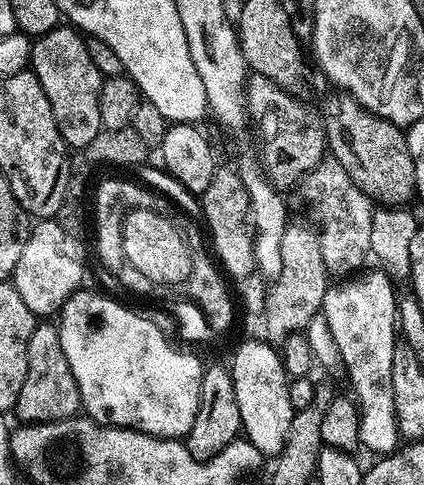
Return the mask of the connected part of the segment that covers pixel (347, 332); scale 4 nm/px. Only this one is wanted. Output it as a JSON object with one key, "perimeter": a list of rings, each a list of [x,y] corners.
{"perimeter":[[[382,269],[364,270],[344,278],[336,285],[328,286],[323,298],[322,315],[329,321],[329,329],[333,332],[333,341],[337,341],[337,349],[343,358],[343,367],[351,378],[351,387],[359,408],[359,434],[364,448],[376,451],[376,456],[390,455],[400,446],[401,436],[395,420],[393,405],[393,353],[397,346],[397,290],[392,276]]]}

